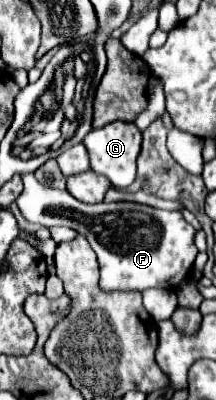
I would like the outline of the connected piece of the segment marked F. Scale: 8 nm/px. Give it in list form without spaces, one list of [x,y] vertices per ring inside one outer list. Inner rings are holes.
[[[23,173],[21,175],[21,179],[23,179],[23,185],[25,185],[25,189],[23,189],[23,193],[17,197],[17,207],[19,207],[19,211],[23,213],[23,217],[27,219],[27,221],[31,221],[31,223],[37,223],[37,225],[43,225],[43,227],[55,227],[55,225],[65,225],[65,227],[71,227],[71,229],[75,229],[75,231],[79,231],[79,233],[83,233],[83,235],[87,235],[87,241],[89,241],[89,245],[93,247],[93,251],[97,253],[97,259],[99,259],[99,267],[101,267],[101,287],[105,289],[105,291],[115,291],[115,289],[123,289],[123,291],[145,291],[145,289],[149,289],[149,287],[163,287],[163,283],[167,283],[167,285],[177,285],[179,281],[183,281],[185,277],[189,277],[191,275],[191,267],[193,267],[193,261],[195,261],[195,255],[197,255],[197,247],[195,247],[195,243],[193,243],[193,235],[195,235],[195,229],[183,219],[183,215],[179,213],[179,211],[161,211],[161,209],[155,209],[155,207],[149,207],[149,205],[139,205],[139,203],[95,203],[95,205],[83,205],[81,201],[77,201],[75,197],[71,197],[67,191],[59,191],[59,189],[53,189],[53,187],[47,187],[47,185],[43,185],[43,183],[39,183],[35,177],[33,177],[33,173]]]

